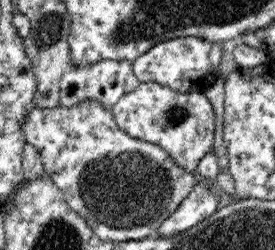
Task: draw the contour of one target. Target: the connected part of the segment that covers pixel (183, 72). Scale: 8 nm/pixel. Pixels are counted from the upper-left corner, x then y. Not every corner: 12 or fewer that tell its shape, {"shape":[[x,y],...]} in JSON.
{"shape":[[186,36],[132,61],[141,83],[204,93],[223,44]]}

